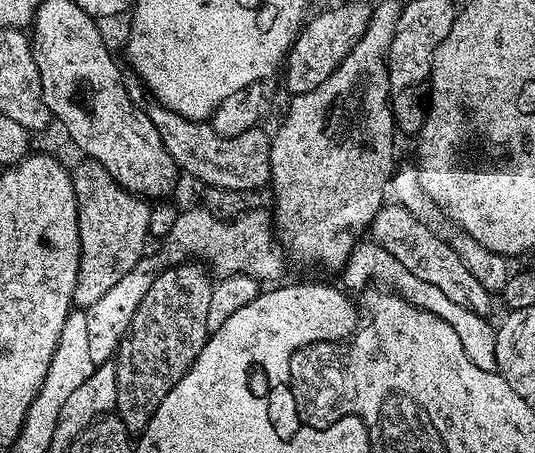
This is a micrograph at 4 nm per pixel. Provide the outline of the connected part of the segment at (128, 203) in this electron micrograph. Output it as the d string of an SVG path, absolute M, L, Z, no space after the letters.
M88 158L82 159L82 164L72 165L71 175L75 186L77 199L77 225L79 226L79 242L81 243L81 257L77 281L73 291L73 304L78 309L90 308L127 270L131 270L146 255L145 240L149 235L149 209L148 199L134 196L99 162Z

